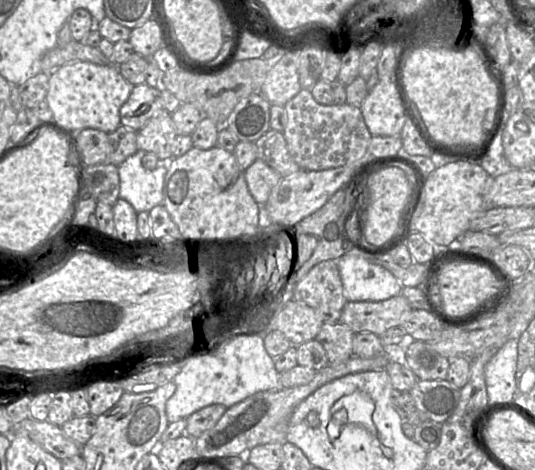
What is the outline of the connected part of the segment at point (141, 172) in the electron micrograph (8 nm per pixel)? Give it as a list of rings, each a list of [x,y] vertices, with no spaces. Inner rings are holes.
[[[137,151],[118,166],[119,198],[129,202],[137,213],[149,212],[163,203],[164,178],[168,163],[160,163],[154,170],[142,166],[146,152]]]

